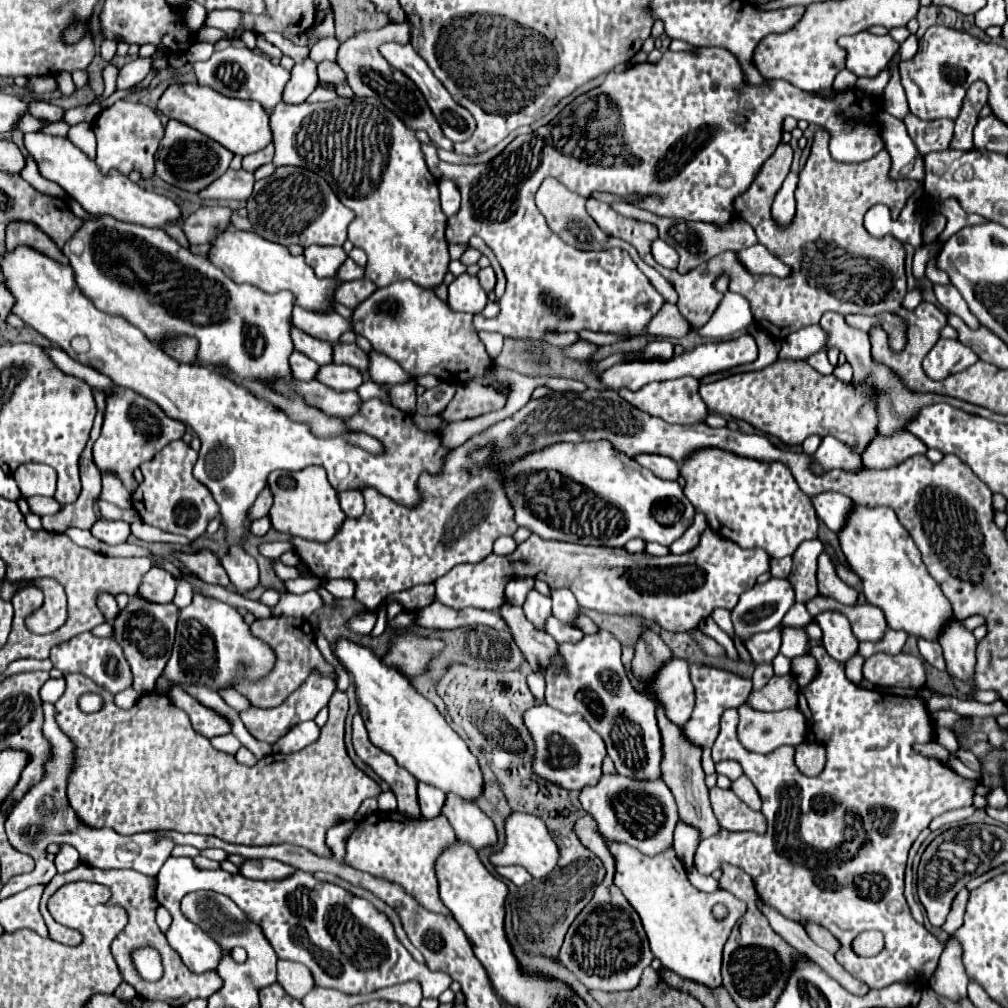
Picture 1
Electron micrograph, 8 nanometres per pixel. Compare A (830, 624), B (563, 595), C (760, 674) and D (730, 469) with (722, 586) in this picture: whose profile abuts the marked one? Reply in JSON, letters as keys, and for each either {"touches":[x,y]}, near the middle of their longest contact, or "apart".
{"A":"apart","B":{"touches":[572,594]},"C":"apart","D":{"touches":[739,544]}}

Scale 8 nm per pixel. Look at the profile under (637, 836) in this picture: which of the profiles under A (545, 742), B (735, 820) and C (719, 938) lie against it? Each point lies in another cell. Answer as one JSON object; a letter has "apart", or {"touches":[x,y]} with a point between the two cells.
{"A":{"touches":[594,785]},"B":"apart","C":{"touches":[638,849]}}

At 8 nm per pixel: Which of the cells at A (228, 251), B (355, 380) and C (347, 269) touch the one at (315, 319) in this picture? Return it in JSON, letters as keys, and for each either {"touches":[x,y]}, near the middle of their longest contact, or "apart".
{"A":{"touches":[313,311]},"B":"apart","C":"apart"}

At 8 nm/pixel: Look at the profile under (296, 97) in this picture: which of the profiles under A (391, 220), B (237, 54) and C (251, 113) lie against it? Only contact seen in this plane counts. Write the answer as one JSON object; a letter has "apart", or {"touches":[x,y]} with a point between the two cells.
{"A":{"touches":[292,103]},"B":{"touches":[284,85]},"C":"apart"}

